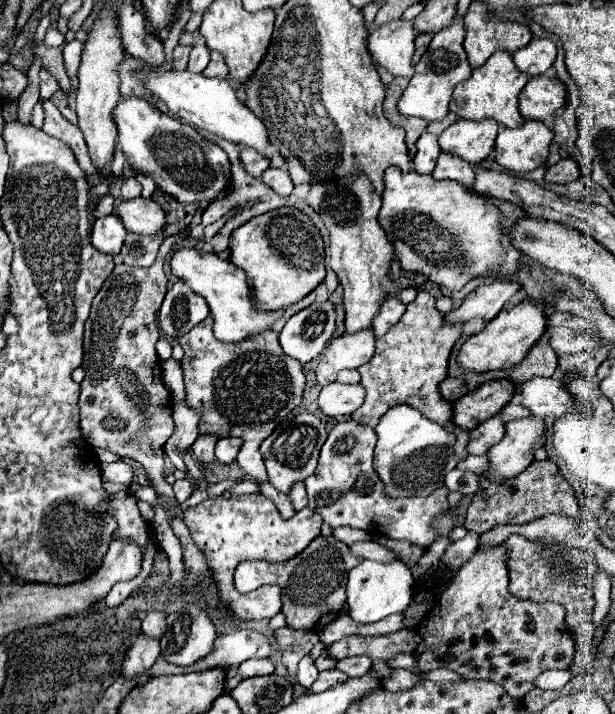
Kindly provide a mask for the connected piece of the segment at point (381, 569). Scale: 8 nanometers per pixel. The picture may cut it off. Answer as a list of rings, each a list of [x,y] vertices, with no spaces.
[[[363,560],[359,566],[349,570],[349,578],[347,578],[347,604],[351,610],[349,616],[355,622],[369,624],[383,620],[391,614],[403,612],[411,602],[413,582],[415,580],[411,576],[411,570],[401,560],[393,560],[393,562]]]

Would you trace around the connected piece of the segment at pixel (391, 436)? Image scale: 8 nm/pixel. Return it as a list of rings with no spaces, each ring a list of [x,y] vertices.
[[[407,404],[391,406],[381,416],[375,432],[379,436],[375,446],[375,470],[385,484],[387,496],[429,496],[443,486],[447,472],[459,464],[459,458],[453,452],[455,434]]]

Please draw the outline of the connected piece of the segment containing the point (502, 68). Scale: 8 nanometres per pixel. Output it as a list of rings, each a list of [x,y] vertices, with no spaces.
[[[497,50],[491,54],[491,58],[473,70],[469,80],[457,84],[453,88],[453,100],[451,100],[451,112],[457,114],[459,118],[469,118],[469,120],[481,120],[481,118],[493,118],[503,126],[515,128],[523,122],[519,114],[519,102],[517,96],[527,84],[529,76],[519,72],[517,66],[511,60],[511,54],[505,50]]]

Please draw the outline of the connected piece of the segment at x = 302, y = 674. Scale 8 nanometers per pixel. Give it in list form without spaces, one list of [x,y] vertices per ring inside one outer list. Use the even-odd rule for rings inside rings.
[[[307,654],[307,656],[299,662],[299,672],[297,672],[299,684],[305,686],[305,688],[311,688],[311,684],[317,680],[317,674],[319,674],[319,670],[315,668],[315,662],[313,662],[311,656]]]

